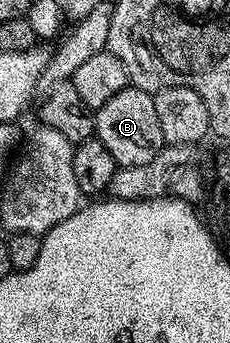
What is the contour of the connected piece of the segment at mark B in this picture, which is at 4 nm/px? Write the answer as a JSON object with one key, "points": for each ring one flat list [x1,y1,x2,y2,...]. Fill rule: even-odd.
{"points":[[135,87,118,91,94,113,94,137,110,151,117,166,150,163,166,142,158,123,158,111,154,108,153,94]]}

